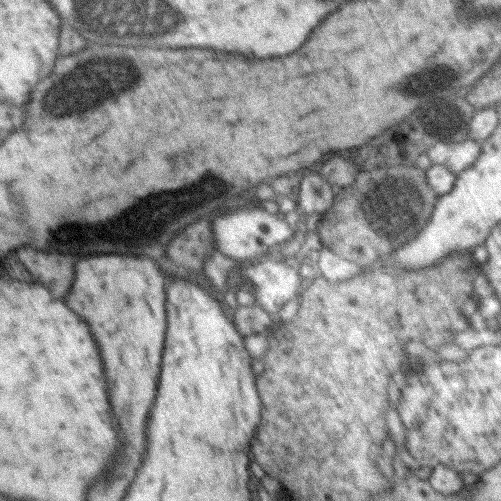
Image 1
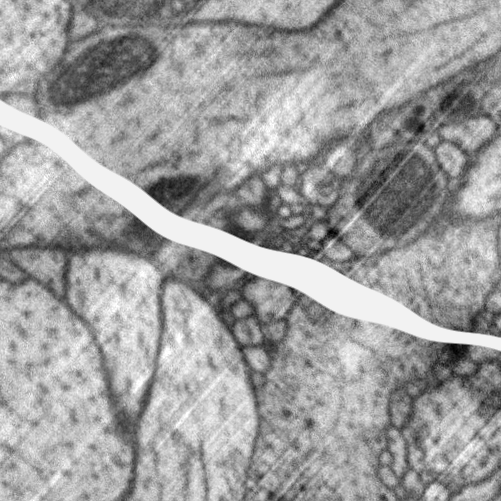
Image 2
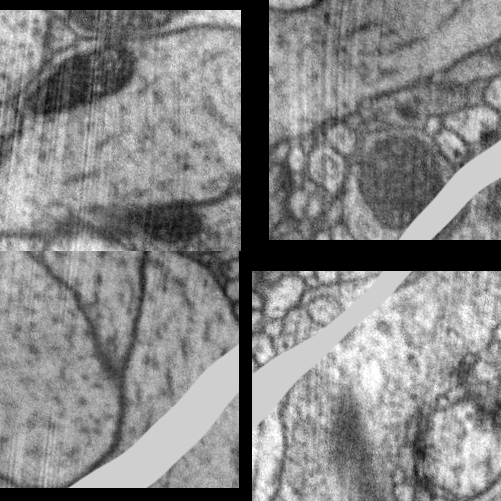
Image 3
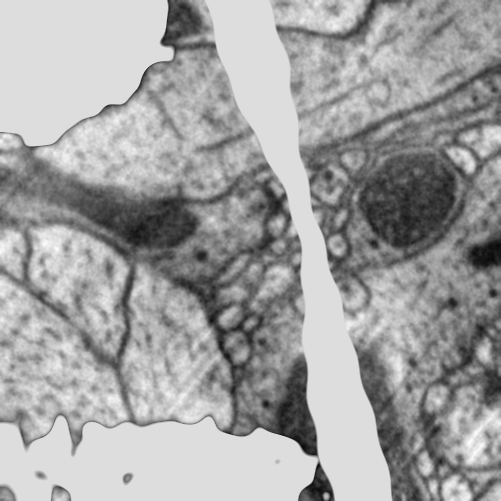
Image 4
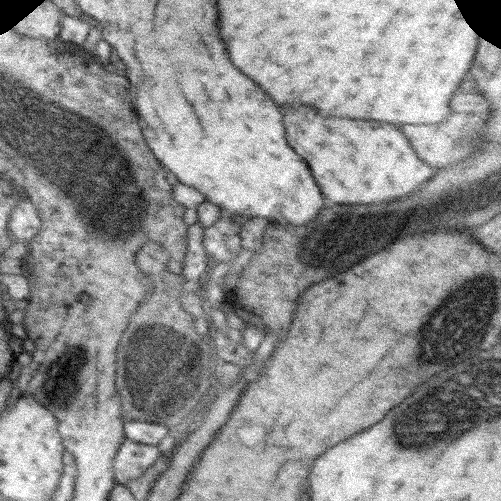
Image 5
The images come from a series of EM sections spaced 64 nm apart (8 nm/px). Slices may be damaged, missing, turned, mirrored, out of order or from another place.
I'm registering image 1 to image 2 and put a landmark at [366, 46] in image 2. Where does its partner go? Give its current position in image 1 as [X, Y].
[357, 66]

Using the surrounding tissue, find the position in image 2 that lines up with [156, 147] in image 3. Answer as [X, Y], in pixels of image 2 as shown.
[182, 130]

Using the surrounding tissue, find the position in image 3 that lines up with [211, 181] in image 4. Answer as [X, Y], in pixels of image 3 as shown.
[211, 180]

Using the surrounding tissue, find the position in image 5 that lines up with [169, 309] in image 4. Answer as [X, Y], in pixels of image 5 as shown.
[263, 183]

